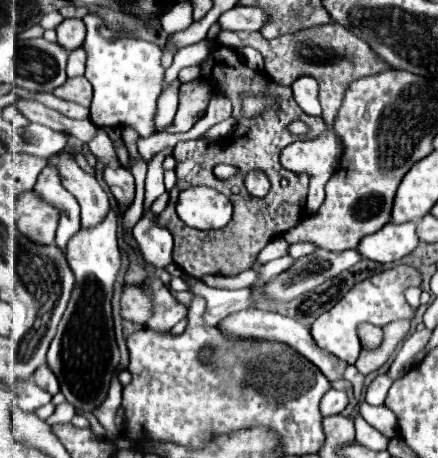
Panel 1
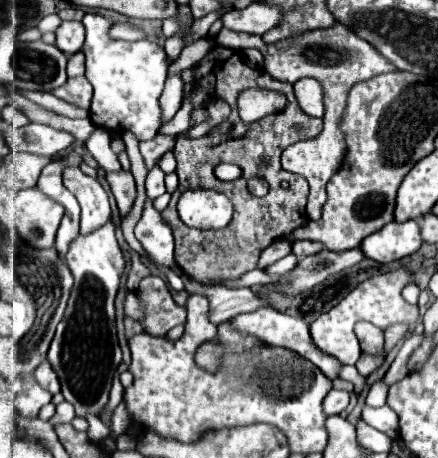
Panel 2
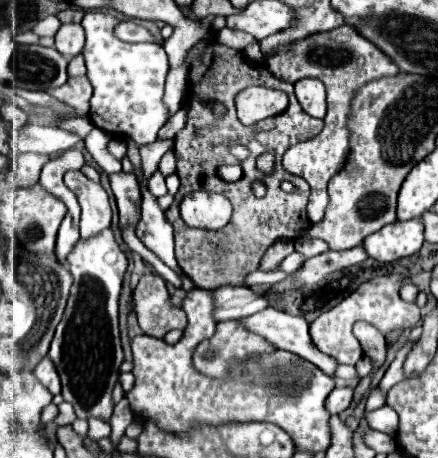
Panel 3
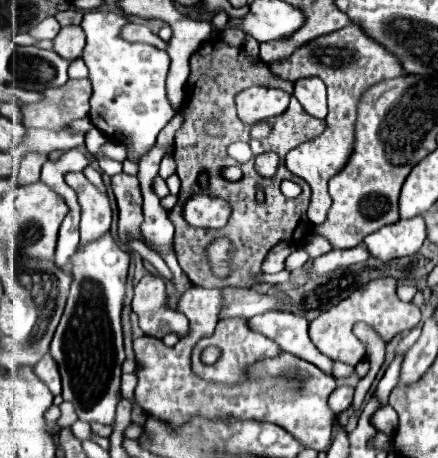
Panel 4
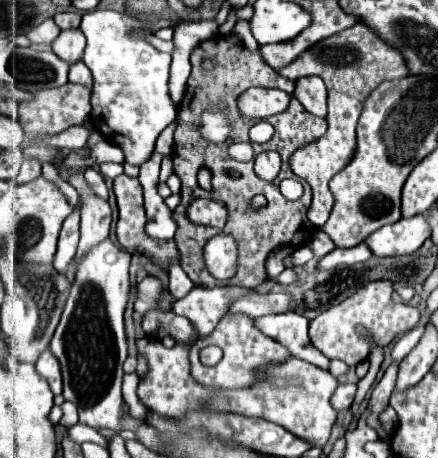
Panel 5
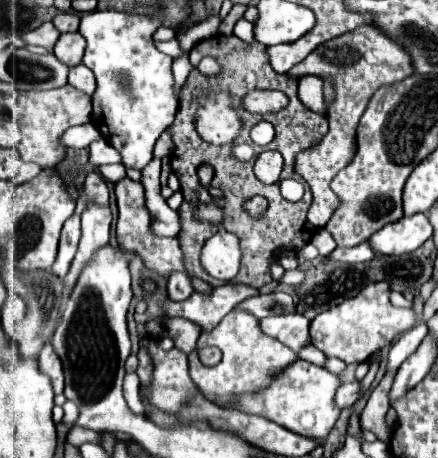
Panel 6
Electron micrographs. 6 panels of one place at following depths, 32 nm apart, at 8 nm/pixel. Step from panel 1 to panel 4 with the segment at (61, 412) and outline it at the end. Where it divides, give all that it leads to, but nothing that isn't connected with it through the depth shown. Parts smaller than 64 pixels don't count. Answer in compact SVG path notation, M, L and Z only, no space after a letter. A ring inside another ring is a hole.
M62 402L60 404L60 410L62 410L62 416L58 420L60 426L72 426L76 422L76 410L74 410L74 404L72 402Z

